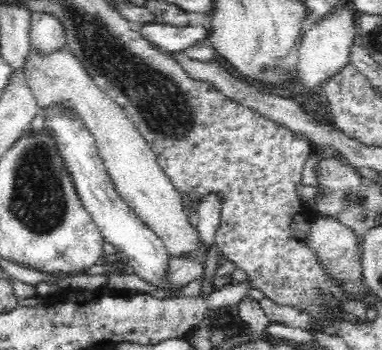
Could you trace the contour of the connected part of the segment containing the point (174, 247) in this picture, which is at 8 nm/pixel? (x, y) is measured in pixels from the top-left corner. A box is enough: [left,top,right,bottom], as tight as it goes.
[26,49,210,279]

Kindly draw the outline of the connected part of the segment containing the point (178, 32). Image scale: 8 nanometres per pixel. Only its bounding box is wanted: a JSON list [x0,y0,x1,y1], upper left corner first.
[139,23,213,54]

